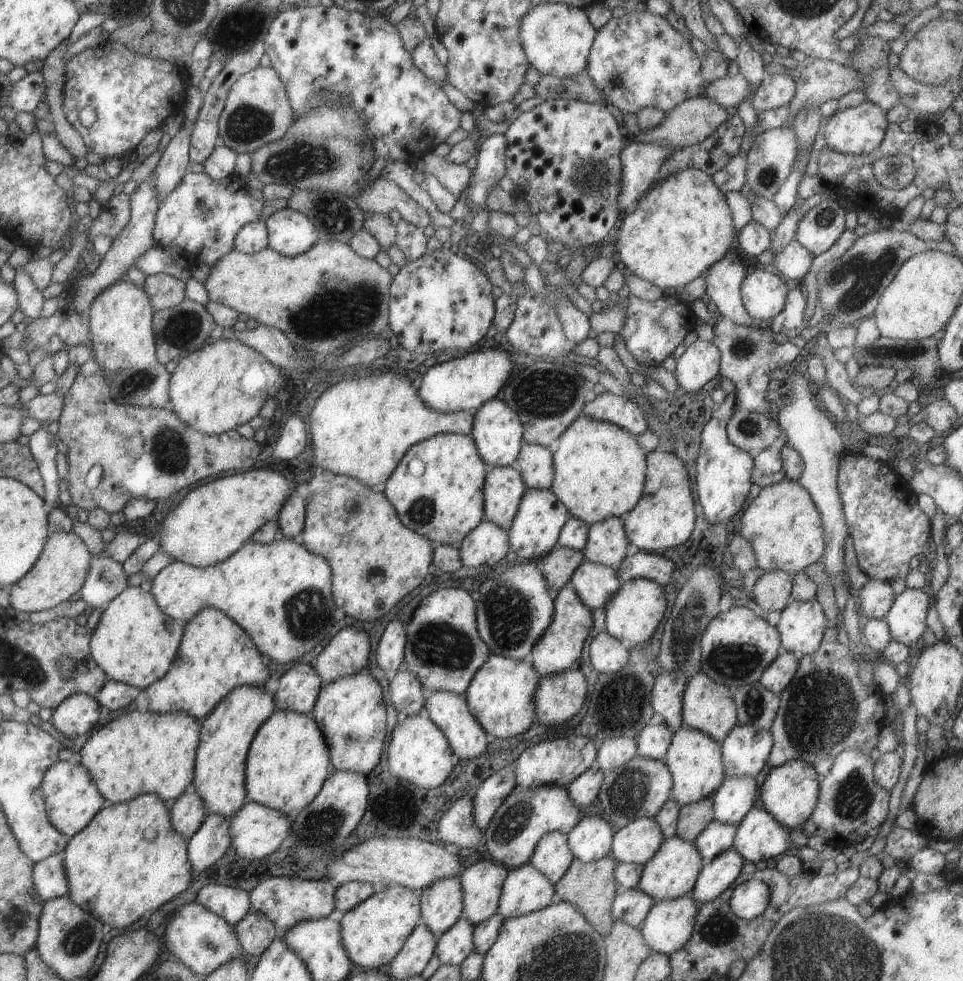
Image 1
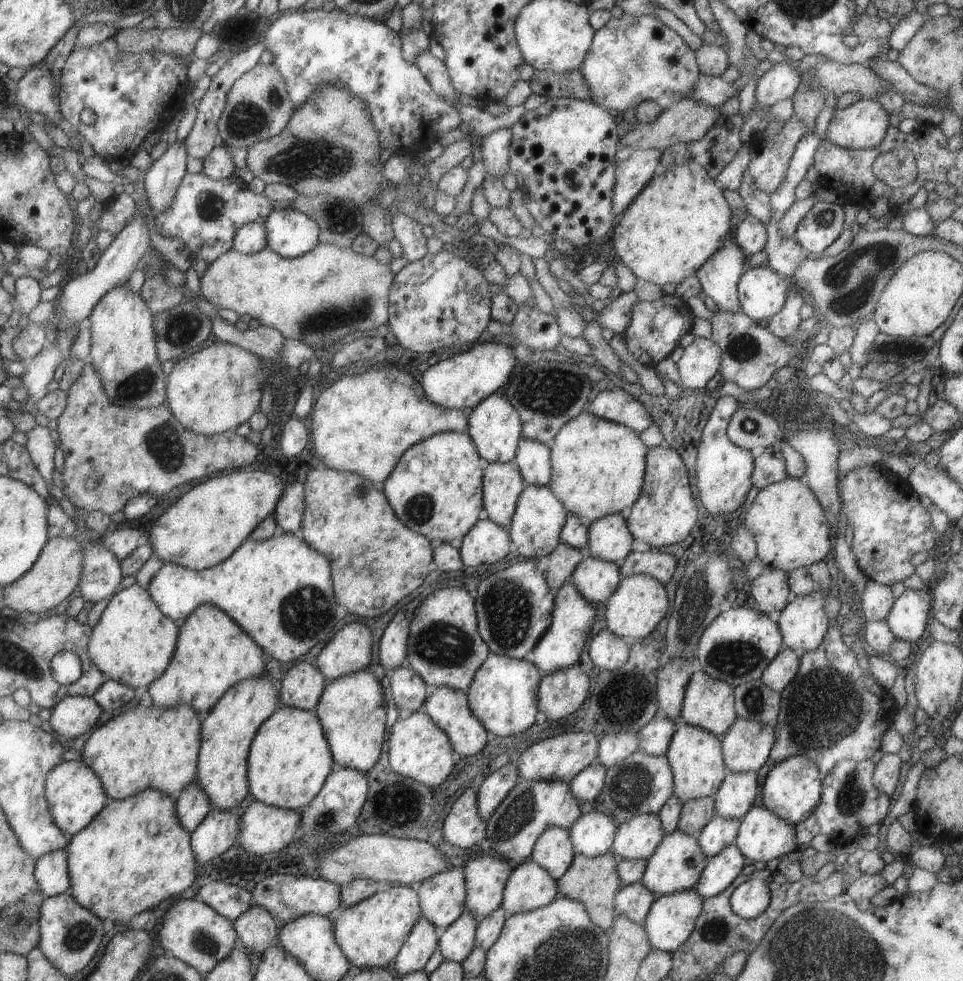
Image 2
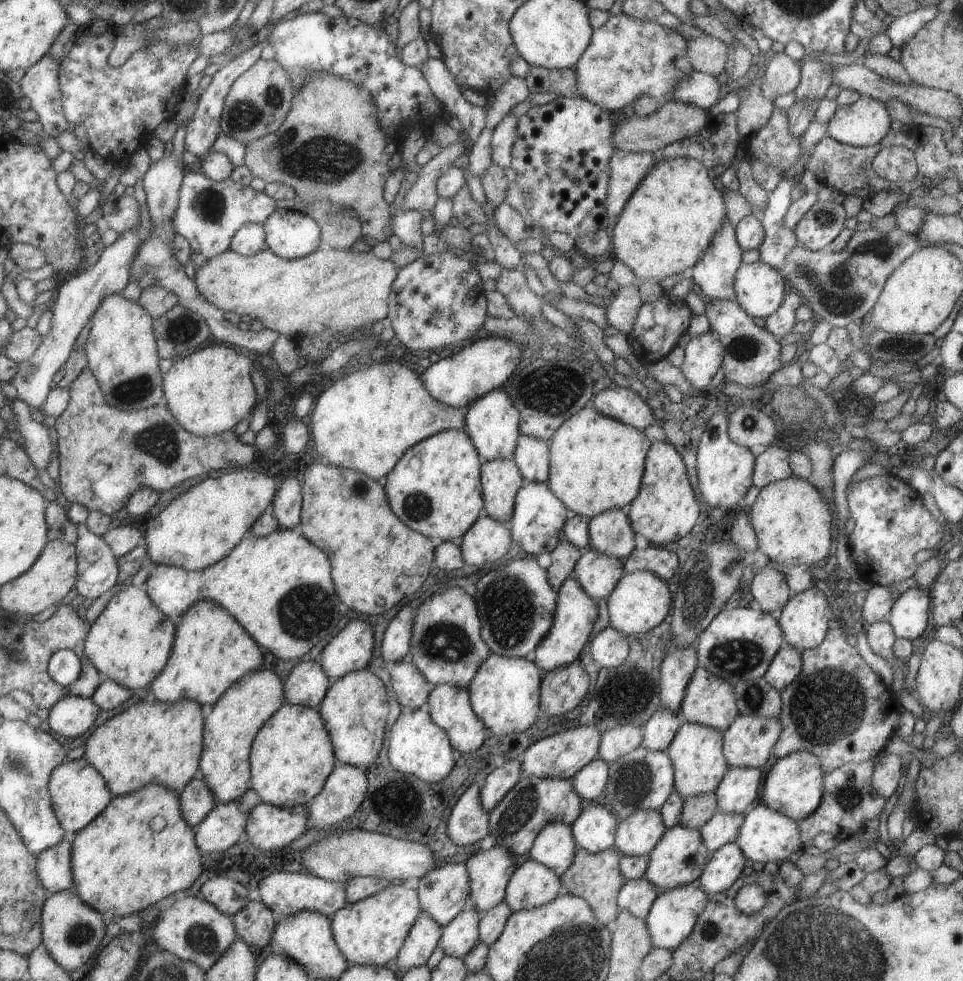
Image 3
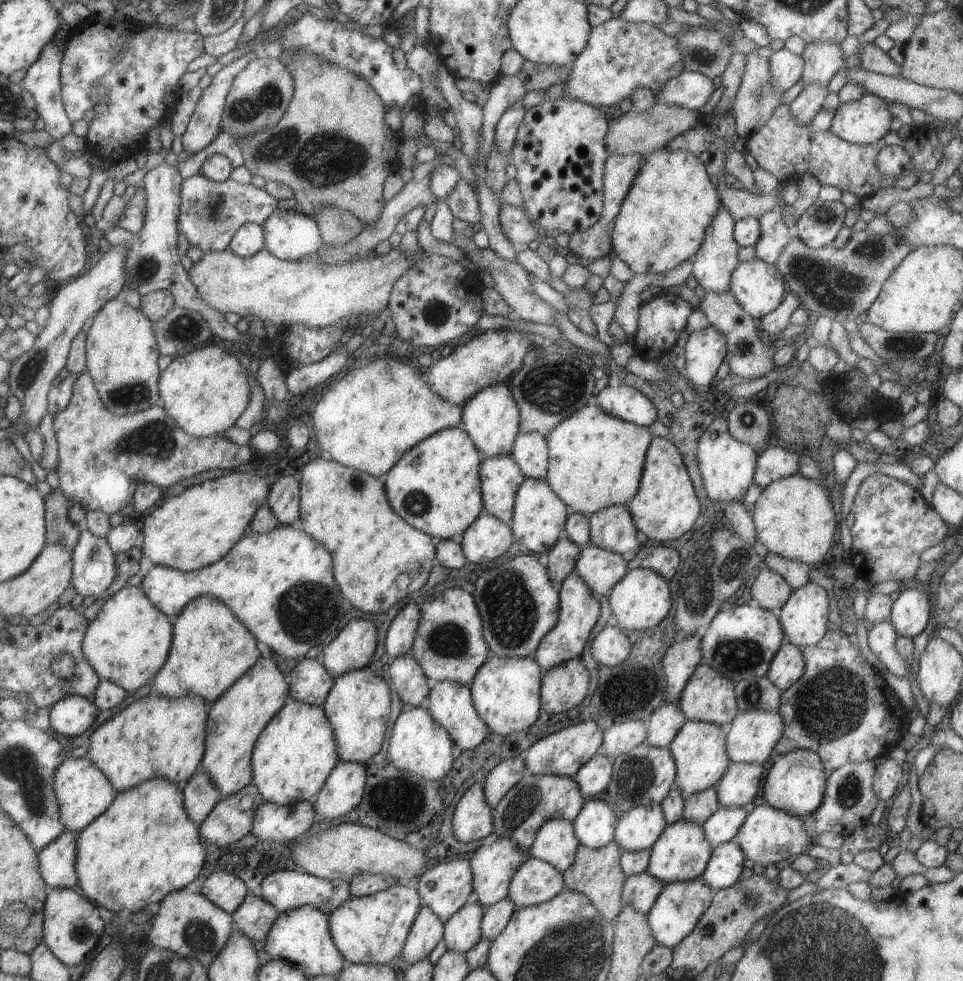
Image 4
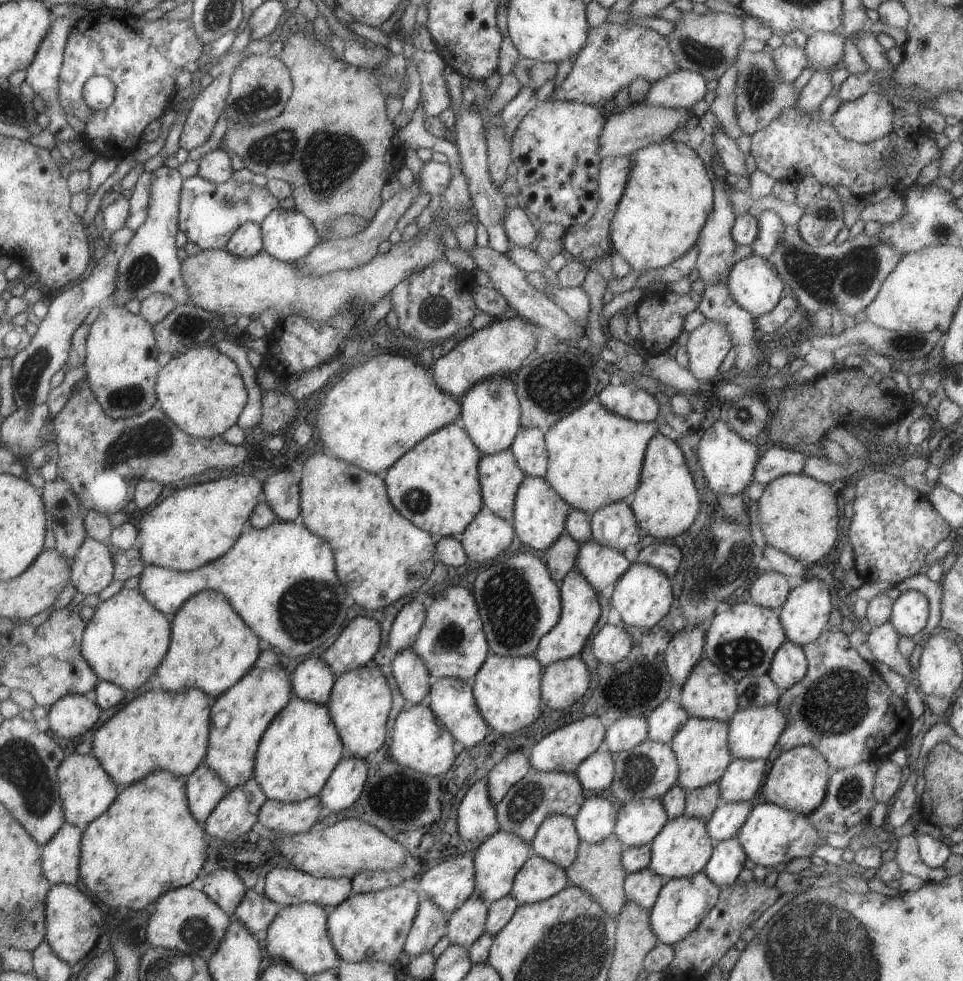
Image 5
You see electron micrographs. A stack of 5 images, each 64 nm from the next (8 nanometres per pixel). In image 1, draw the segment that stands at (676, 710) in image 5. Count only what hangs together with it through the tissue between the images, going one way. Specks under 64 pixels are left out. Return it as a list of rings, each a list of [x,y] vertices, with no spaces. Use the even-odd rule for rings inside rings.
[[[665,722],[655,725],[648,723],[636,736],[638,756],[663,761],[671,738],[671,728]]]

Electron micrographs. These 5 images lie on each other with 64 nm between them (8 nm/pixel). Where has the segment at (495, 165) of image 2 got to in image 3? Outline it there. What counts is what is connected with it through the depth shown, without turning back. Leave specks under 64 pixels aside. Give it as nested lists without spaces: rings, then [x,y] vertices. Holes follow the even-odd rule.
[[[505,114],[497,123],[491,135],[491,162],[497,164],[499,168],[507,168],[510,166],[511,147],[515,140],[517,128],[517,118],[513,114]]]

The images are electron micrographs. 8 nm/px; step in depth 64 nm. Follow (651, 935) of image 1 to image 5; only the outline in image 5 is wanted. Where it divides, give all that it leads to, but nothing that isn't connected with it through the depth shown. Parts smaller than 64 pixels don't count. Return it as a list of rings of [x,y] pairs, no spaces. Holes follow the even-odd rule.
[[[701,870],[693,876],[685,878],[671,878],[663,884],[655,899],[655,904],[649,910],[649,924],[659,943],[674,945],[687,933],[697,928],[697,924],[707,916],[707,912],[715,906],[721,887],[713,884],[707,874]]]

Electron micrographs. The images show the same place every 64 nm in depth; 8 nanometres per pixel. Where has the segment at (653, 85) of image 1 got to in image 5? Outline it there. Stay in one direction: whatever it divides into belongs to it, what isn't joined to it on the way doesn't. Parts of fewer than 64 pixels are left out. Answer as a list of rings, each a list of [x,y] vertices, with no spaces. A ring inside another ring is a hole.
[[[627,20],[621,24],[603,22],[588,28],[585,44],[577,53],[570,72],[559,86],[552,89],[549,100],[600,106],[613,99],[619,88],[627,88],[629,82],[639,76],[651,85],[677,69],[664,36]]]

